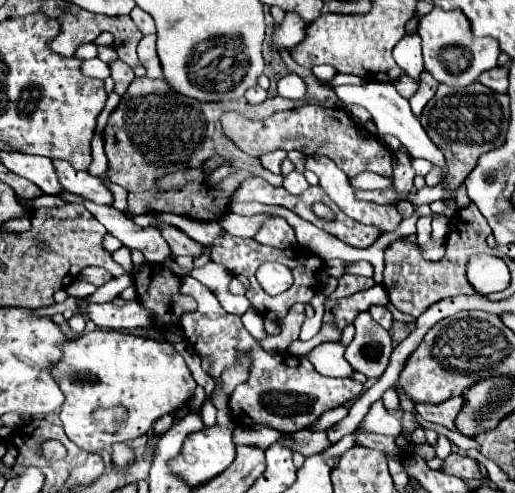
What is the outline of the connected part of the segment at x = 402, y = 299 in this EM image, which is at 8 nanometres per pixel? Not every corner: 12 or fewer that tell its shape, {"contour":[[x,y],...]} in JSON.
{"contour":[[474,203],[452,219],[442,261],[416,243],[384,253],[384,287],[396,309],[430,305],[472,295],[466,263],[494,253]]}

